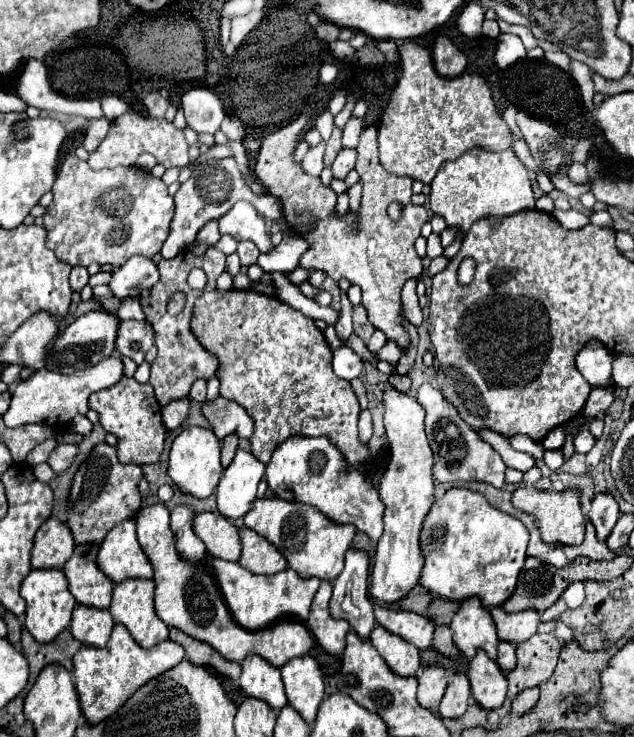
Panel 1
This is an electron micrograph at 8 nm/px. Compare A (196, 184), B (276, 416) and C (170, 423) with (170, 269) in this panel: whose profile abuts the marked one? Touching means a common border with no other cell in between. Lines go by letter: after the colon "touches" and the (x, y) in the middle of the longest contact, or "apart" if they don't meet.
A: touches (176, 254)
B: touches (197, 338)
C: touches (174, 400)

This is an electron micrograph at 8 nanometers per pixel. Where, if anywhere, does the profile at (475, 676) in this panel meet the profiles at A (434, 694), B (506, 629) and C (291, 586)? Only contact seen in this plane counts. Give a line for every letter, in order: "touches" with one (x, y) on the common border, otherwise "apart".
A: apart
B: apart
C: apart

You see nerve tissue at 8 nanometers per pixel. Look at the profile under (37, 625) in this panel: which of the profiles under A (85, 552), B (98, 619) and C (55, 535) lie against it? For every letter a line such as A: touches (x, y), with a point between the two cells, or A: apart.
A: touches (69, 587)
B: touches (71, 615)
C: touches (48, 567)

